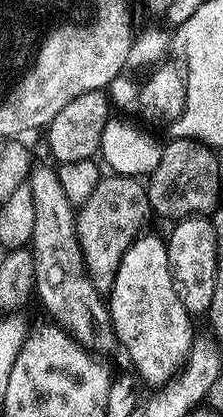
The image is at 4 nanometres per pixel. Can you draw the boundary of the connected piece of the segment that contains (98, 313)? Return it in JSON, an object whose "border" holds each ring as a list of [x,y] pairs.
{"border":[[[57,171],[31,175],[29,181],[32,200],[36,202],[36,223],[32,229],[29,249],[36,262],[37,303],[46,307],[53,323],[69,333],[78,344],[95,354],[106,354],[119,347],[118,335],[114,333],[114,323],[103,293],[96,290],[90,280],[90,272],[84,262],[84,254],[78,237],[78,221],[75,205],[71,204],[64,186],[60,186]]]}

